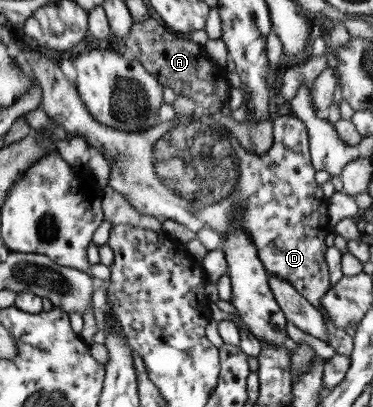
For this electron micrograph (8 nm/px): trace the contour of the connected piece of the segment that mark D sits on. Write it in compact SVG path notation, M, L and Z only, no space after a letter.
M19 48L16 54L20 56L27 71L36 78L42 90L41 103L47 118L71 136L83 136L92 150L105 152L105 158L111 164L105 186L125 197L125 200L141 214L159 217L162 220L175 220L195 233L207 227L221 238L232 218L233 204L233 213L239 211L242 214L242 227L250 236L249 242L253 244L266 274L286 280L311 306L320 310L326 343L334 348L337 354L351 354L351 336L346 334L343 328L335 326L320 305L320 298L329 288L327 265L323 257L327 248L324 238L330 228L327 216L328 198L323 195L320 184L313 179L316 170L310 163L307 129L302 120L286 110L272 116L272 143L263 155L245 152L232 135L221 130L206 116L199 114L189 119L179 119L175 116L171 121L159 121L155 126L139 132L121 132L99 124L87 113L76 89L67 83L67 79L59 70L61 64L28 49Z

